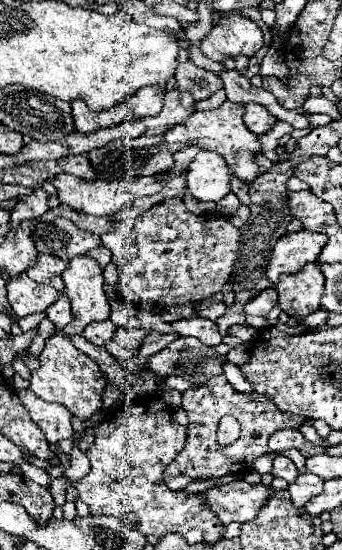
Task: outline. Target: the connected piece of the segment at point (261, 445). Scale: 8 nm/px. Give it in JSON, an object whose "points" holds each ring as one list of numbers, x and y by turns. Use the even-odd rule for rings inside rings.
{"points":[[222,375,212,377,206,385,192,387,182,395,182,407,186,409,190,423,188,423,188,441,184,449,178,453,178,457,166,465,164,469,164,483,178,491,186,483,194,481,196,477,222,477,222,475,244,475,252,469,252,461,264,453,268,453,268,437,286,427,300,427,302,423,310,423,306,417,288,415,276,409,274,401,268,395,262,393,240,393,236,391,228,379],[224,415,234,415,240,423,242,435,238,441,234,441,228,447,222,447,216,441,216,429,218,421]]}

